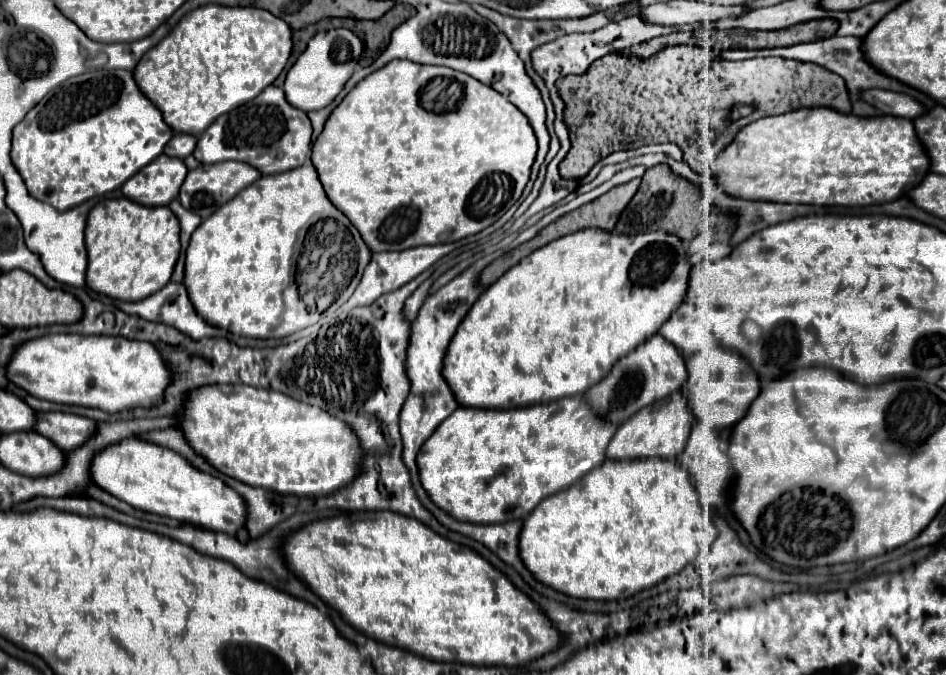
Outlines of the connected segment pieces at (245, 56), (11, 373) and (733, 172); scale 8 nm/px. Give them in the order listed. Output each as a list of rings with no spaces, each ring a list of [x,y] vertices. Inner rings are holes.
[[[204,5],[184,15],[178,25],[140,59],[132,73],[138,89],[162,111],[164,121],[174,133],[198,137],[214,119],[252,101],[264,87],[272,85],[283,71],[290,51],[290,27],[282,19],[268,15],[268,11],[256,11],[254,7]]]
[[[60,333],[20,343],[6,365],[6,379],[38,399],[118,413],[122,409],[156,405],[172,381],[172,373],[152,343]]]
[[[816,109],[816,111],[790,111],[788,115],[776,115],[776,117],[764,117],[758,119],[750,125],[746,125],[744,129],[738,131],[738,135],[734,137],[734,141],[722,149],[714,161],[714,173],[718,177],[718,183],[722,185],[724,193],[728,195],[736,195],[738,199],[746,199],[746,201],[770,201],[770,203],[804,203],[804,205],[820,205],[820,207],[866,207],[872,203],[888,203],[894,201],[902,195],[906,195],[912,187],[916,187],[916,183],[920,183],[920,179],[924,179],[924,175],[930,169],[930,159],[924,153],[924,147],[920,145],[920,141],[916,139],[916,131],[914,131],[914,123],[910,119],[902,119],[902,117],[872,117],[872,119],[864,119],[864,117],[856,117],[856,115],[836,115],[836,111],[824,111],[824,109]]]

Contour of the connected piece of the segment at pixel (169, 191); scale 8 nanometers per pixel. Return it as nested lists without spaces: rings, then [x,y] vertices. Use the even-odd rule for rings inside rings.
[[[160,155],[148,163],[148,167],[142,167],[132,179],[128,179],[128,183],[124,183],[122,195],[148,207],[168,205],[172,199],[176,199],[186,173],[188,169],[180,159]]]

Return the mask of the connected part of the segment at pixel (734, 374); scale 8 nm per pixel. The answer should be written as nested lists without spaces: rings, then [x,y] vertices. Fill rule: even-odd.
[[[722,347],[698,351],[692,355],[692,359],[686,359],[686,369],[688,379],[684,383],[684,397],[688,401],[690,413],[696,421],[702,421],[718,431],[736,425],[746,415],[752,399],[756,399],[760,393],[760,381],[748,363],[744,363],[740,355]]]

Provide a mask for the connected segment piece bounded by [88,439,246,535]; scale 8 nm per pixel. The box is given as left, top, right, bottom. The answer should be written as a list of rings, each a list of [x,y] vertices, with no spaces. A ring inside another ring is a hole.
[[[140,439],[114,443],[96,453],[88,471],[94,485],[146,513],[188,521],[230,535],[236,535],[246,523],[246,503],[240,501],[240,495],[234,489],[212,475],[194,469],[190,463],[184,463],[174,451],[164,451],[154,443],[144,443]]]

